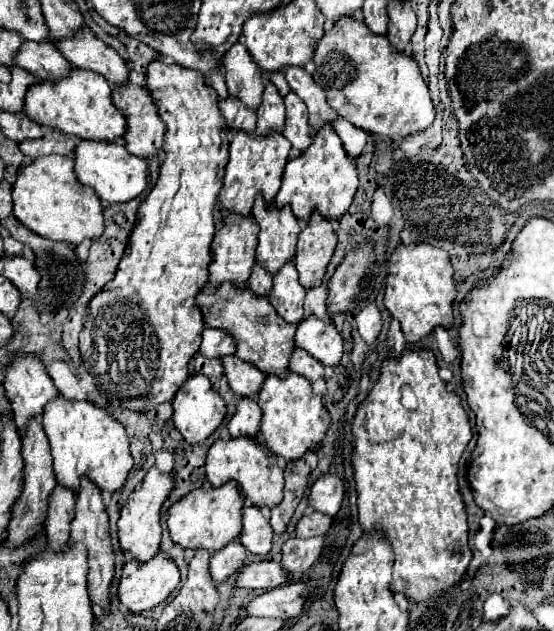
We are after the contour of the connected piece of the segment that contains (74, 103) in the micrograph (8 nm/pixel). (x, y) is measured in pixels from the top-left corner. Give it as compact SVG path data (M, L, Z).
M74 68L64 82L40 82L36 86L30 86L24 112L40 126L60 130L68 136L76 136L82 140L114 142L126 132L126 118L112 104L110 84L98 74L92 74L90 70L84 72L80 68Z

